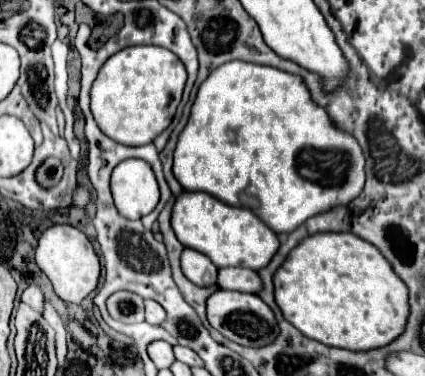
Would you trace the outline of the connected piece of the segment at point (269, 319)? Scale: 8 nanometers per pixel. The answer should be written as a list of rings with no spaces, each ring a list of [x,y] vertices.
[[[215,290],[207,298],[207,320],[209,324],[219,330],[225,338],[259,348],[261,344],[269,344],[277,338],[277,322],[271,312],[271,308],[257,296],[257,294],[247,294],[247,292],[231,292],[231,290]]]

